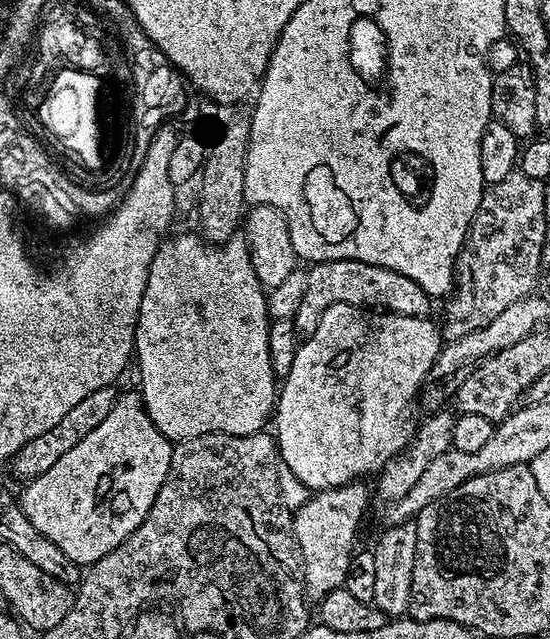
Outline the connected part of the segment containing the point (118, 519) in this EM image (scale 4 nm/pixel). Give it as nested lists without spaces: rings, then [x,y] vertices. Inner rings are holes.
[[[137,392],[126,393],[123,397],[121,394],[96,431],[88,431],[88,435],[84,435],[72,451],[56,459],[56,464],[48,467],[44,475],[23,488],[26,490],[20,497],[22,511],[32,521],[36,531],[60,547],[68,560],[79,567],[89,567],[108,555],[108,551],[115,549],[129,533],[136,531],[136,527],[140,527],[168,475],[171,452],[170,438],[161,433],[156,423],[152,423],[141,396]]]

